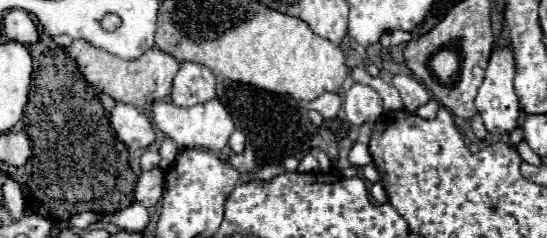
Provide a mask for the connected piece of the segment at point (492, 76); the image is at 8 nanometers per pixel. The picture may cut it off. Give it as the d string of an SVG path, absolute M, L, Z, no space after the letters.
M496 49L490 57L486 75L482 85L478 87L478 101L476 101L476 109L484 119L484 125L490 133L510 133L518 127L518 115L520 115L520 105L518 105L518 97L514 93L514 59L512 59L512 49Z

